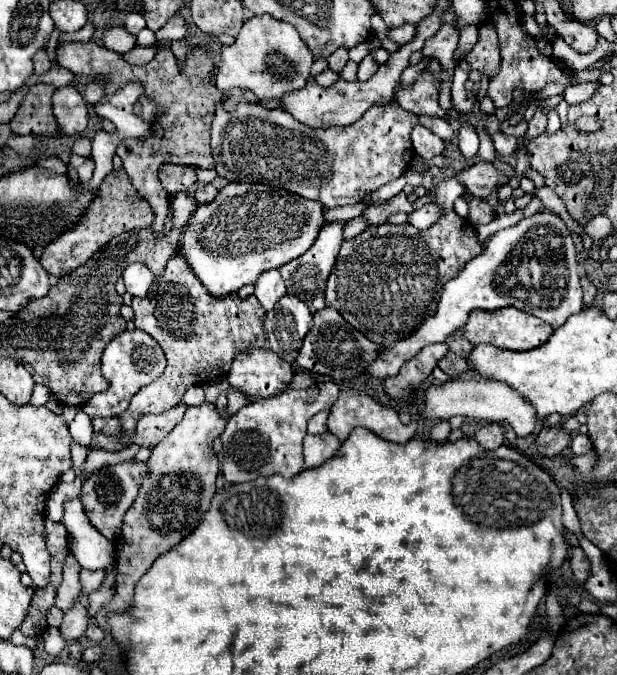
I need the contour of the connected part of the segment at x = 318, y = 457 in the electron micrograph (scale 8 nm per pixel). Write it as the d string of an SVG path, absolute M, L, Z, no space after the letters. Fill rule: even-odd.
M330 431L320 435L306 435L304 437L304 459L306 467L316 467L330 459L340 449L340 441Z

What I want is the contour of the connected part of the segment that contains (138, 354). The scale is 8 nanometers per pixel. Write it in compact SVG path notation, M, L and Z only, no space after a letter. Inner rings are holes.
M124 329L120 335L116 335L112 341L108 341L104 353L102 353L102 377L110 383L106 391L96 393L84 407L92 419L94 417L118 417L124 409L128 409L130 399L148 383L152 383L166 367L166 357L160 349L160 345L144 331Z

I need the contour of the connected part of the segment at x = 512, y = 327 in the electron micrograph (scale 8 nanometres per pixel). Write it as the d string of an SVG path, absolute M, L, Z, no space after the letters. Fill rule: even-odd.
M504 307L504 309L496 309L496 311L470 311L470 317L466 321L464 327L456 329L448 339L448 353L438 361L438 367L454 377L454 375L460 375L464 371L468 371L468 365L466 365L466 357L470 355L472 347L478 345L478 343L490 343L490 345L496 345L496 347L502 347L502 349L516 349L516 351L524 351L524 349L534 349L538 345L542 345L548 337L552 335L552 327L548 327L544 321L516 309L516 307Z

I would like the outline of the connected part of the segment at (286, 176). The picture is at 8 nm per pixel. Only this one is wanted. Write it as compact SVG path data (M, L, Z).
M394 99L386 105L370 107L370 111L366 111L362 119L354 125L330 129L310 129L308 125L300 125L282 109L264 109L262 105L250 105L246 101L240 101L236 105L236 111L226 111L224 105L218 103L216 117L212 121L212 151L218 175L226 177L228 181L254 181L282 187L304 199L318 201L322 207L330 209L360 203L366 193L376 191L378 187L404 175L404 171L410 169L410 159L414 157L410 133L416 125L420 125L420 117L416 117L416 113L404 111Z

